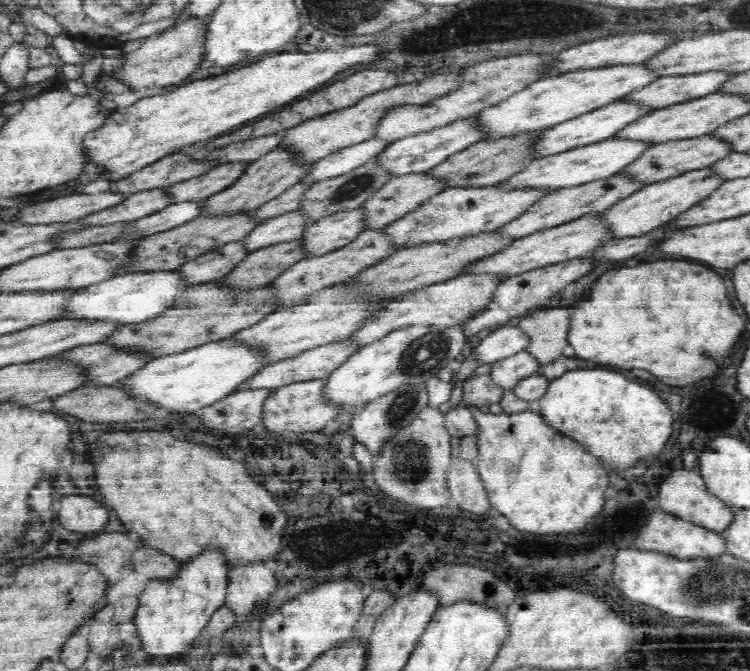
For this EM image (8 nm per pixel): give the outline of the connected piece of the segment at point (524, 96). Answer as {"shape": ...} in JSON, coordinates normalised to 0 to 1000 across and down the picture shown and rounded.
{"shape":[[[861,94],[821,95],[739,109],[707,125],[701,134],[689,137],[668,154],[640,165],[640,174],[653,192],[653,204],[705,195],[725,186],[739,188],[819,151],[835,148],[843,137],[856,134],[884,115],[885,109],[872,104]]]}

